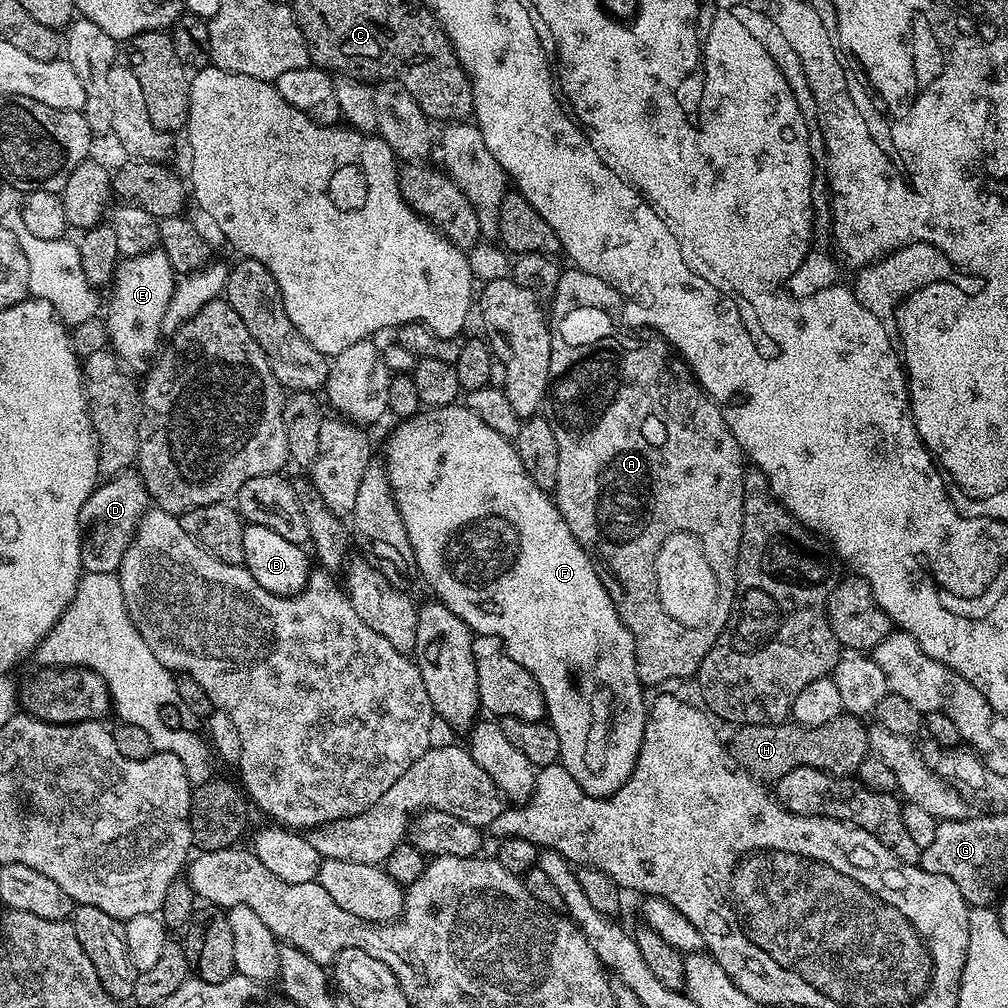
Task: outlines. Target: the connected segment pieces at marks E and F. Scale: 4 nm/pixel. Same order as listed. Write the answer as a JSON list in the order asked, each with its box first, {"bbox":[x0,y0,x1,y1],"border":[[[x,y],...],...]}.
[{"bbox":[106,246,177,370],"border":[[[158,246],[151,252],[119,261],[114,273],[114,283],[110,288],[112,301],[109,304],[107,301],[106,304],[106,323],[111,351],[129,369],[137,370],[136,368],[142,367],[144,363],[147,365],[157,355],[161,347],[159,336],[162,336],[166,306],[174,294],[177,279],[177,273],[170,266],[170,258],[166,258],[166,254]]]},{"bbox":[382,402,648,796],"border":[[[457,402],[447,404],[441,408],[424,408],[416,413],[399,421],[400,424],[388,436],[388,445],[384,448],[382,459],[384,467],[388,469],[390,486],[394,494],[394,502],[402,514],[402,522],[406,526],[406,534],[410,538],[410,546],[414,550],[416,559],[416,571],[432,587],[432,592],[439,603],[444,604],[462,622],[466,622],[473,633],[481,636],[497,636],[502,641],[503,647],[514,651],[514,659],[518,666],[530,670],[530,674],[538,682],[540,692],[546,698],[552,696],[560,700],[572,692],[572,684],[564,680],[573,672],[576,680],[580,683],[580,700],[588,707],[588,733],[580,740],[576,748],[576,756],[580,760],[563,761],[564,769],[582,786],[582,790],[591,796],[609,796],[619,790],[630,778],[634,766],[638,762],[638,754],[644,737],[644,727],[648,721],[648,710],[646,699],[644,700],[645,685],[640,683],[638,670],[636,669],[636,643],[632,637],[631,630],[620,621],[618,610],[606,590],[602,586],[600,575],[596,572],[596,566],[592,563],[592,557],[588,551],[576,541],[566,518],[556,509],[556,501],[549,493],[544,492],[526,474],[526,466],[522,466],[522,458],[518,458],[516,445],[509,437],[498,434],[498,430],[490,430],[482,418],[478,418],[463,403]]]}]

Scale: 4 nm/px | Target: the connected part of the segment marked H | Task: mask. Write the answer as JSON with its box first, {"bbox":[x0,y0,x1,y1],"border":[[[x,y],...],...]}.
{"bbox":[730,714,869,782],"border":[[[841,714],[834,722],[826,722],[823,726],[802,726],[795,722],[782,724],[746,724],[735,729],[736,737],[730,740],[730,755],[750,776],[761,782],[775,782],[782,774],[790,774],[790,770],[798,770],[798,766],[810,766],[831,776],[855,777],[859,773],[862,762],[869,756],[868,724],[861,717]]]}

